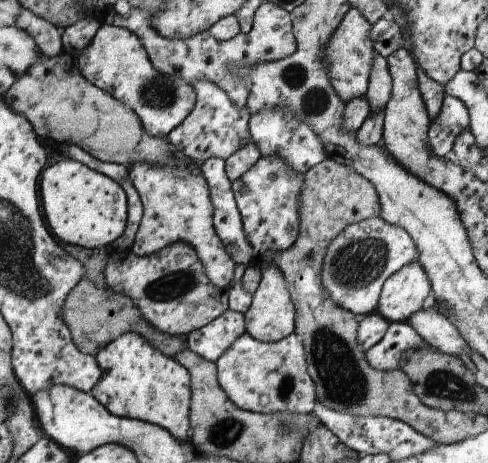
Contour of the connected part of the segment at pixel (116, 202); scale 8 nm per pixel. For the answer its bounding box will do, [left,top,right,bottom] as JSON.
[41,158,127,247]

